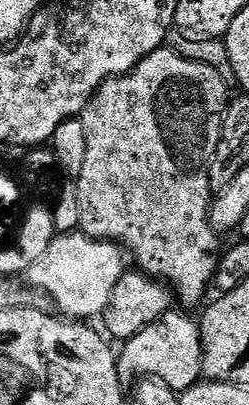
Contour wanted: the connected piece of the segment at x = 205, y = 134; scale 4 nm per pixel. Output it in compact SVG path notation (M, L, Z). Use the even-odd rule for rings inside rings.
M164 48L145 56L128 74L103 81L81 115L85 160L78 163L79 182L74 183L81 207L79 230L100 242L114 242L128 255L135 254L134 265L148 277L169 284L174 297L187 306L197 305L206 296L221 257L221 238L211 226L209 168L221 140L228 98L223 81L209 64L185 60Z

